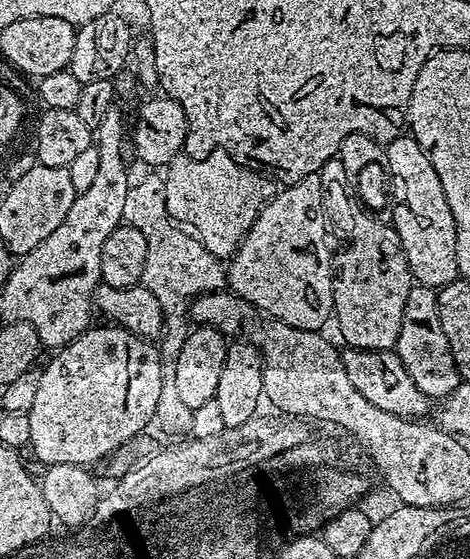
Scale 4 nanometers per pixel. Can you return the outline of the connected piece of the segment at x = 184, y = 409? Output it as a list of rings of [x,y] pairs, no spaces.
[[[151,173],[144,179],[143,182],[141,182],[140,185],[134,185],[130,187],[128,189],[128,197],[124,197],[124,217],[122,218],[122,222],[127,227],[135,227],[136,229],[140,229],[140,233],[144,233],[144,241],[148,241],[148,258],[144,260],[144,273],[142,274],[141,286],[146,287],[148,289],[148,293],[152,293],[152,297],[156,297],[156,301],[160,301],[160,305],[162,306],[162,313],[163,316],[165,316],[164,334],[161,336],[160,346],[158,347],[158,355],[162,358],[162,384],[160,385],[160,401],[156,401],[156,413],[154,414],[153,422],[156,424],[156,427],[158,423],[159,429],[162,430],[166,435],[184,435],[182,437],[186,437],[190,435],[190,430],[192,429],[192,413],[194,412],[194,408],[188,406],[185,401],[180,401],[180,396],[178,394],[178,390],[176,389],[176,357],[180,357],[180,349],[184,349],[184,341],[192,330],[191,324],[187,319],[188,308],[190,304],[198,298],[199,295],[213,295],[223,290],[223,288],[227,286],[228,267],[221,258],[218,258],[210,253],[208,249],[206,249],[201,243],[201,241],[199,241],[197,237],[191,234],[191,232],[187,230],[185,226],[181,226],[171,220],[168,213],[168,205],[165,204],[165,183],[165,178],[163,178],[161,174]]]

